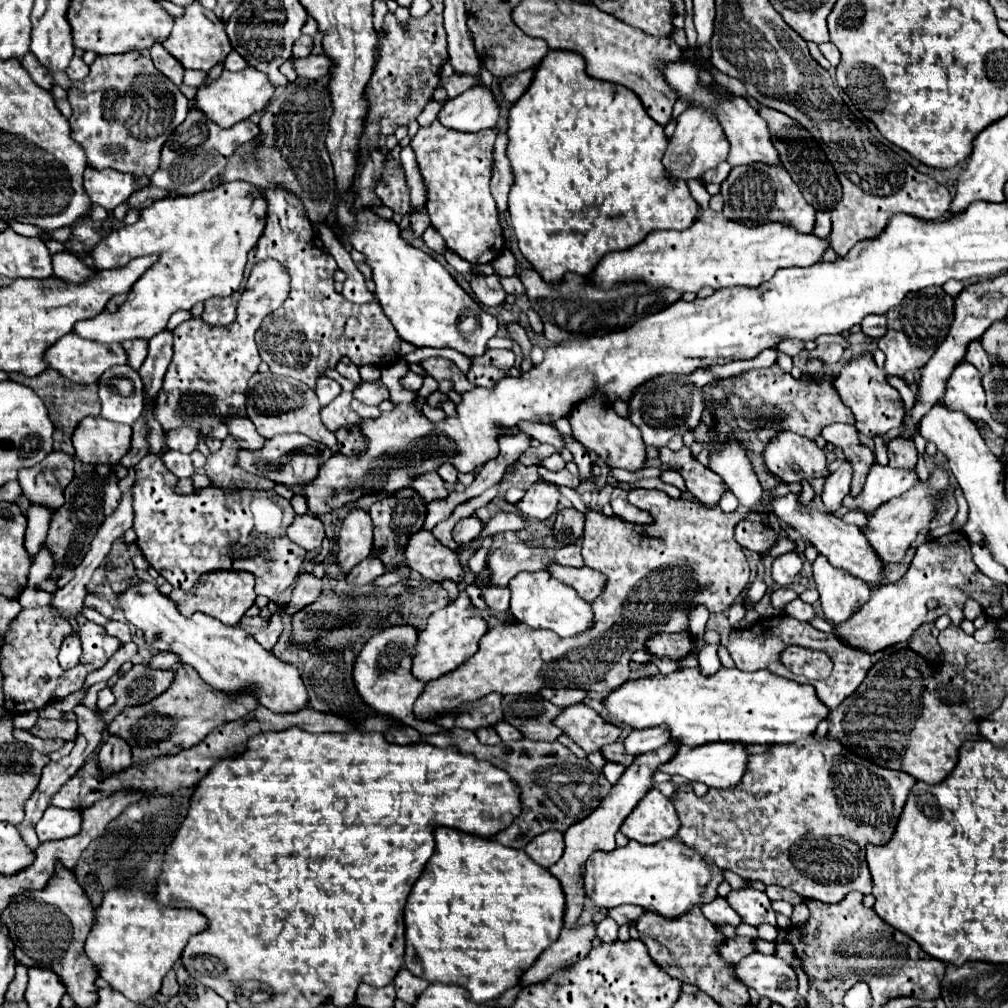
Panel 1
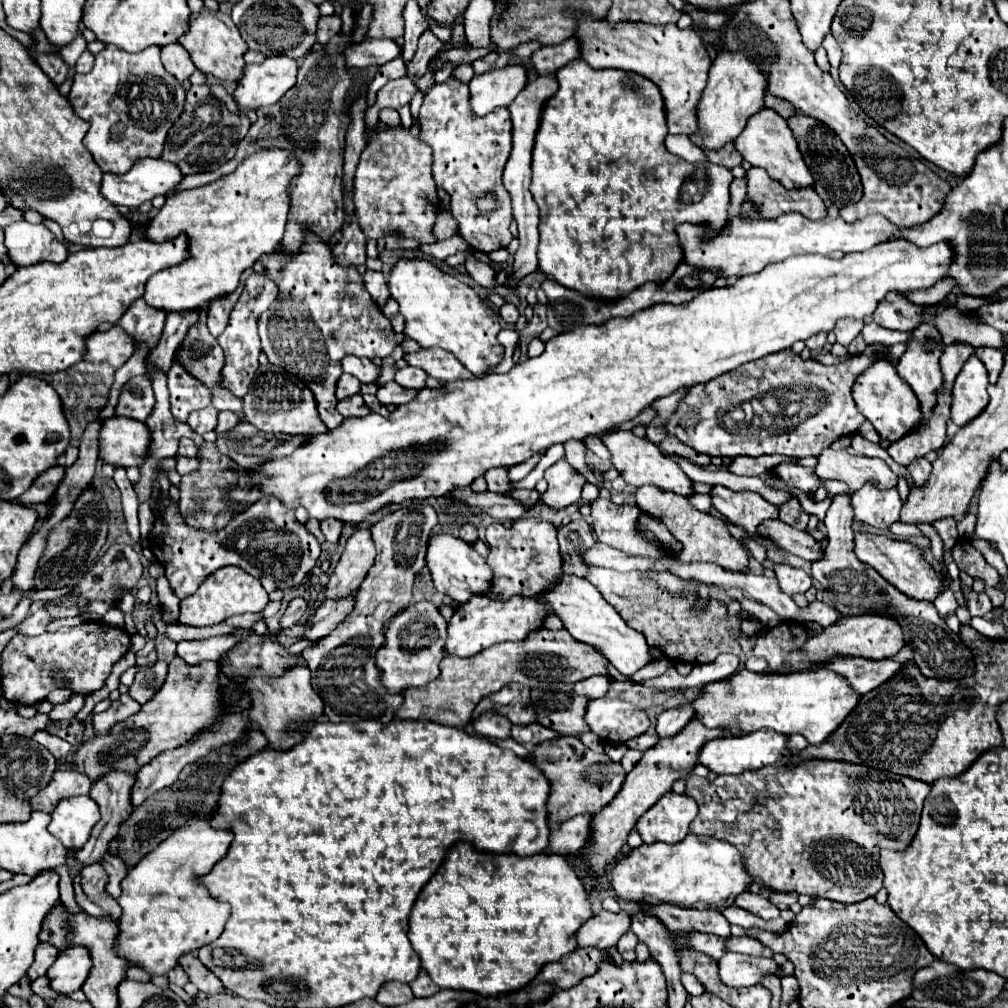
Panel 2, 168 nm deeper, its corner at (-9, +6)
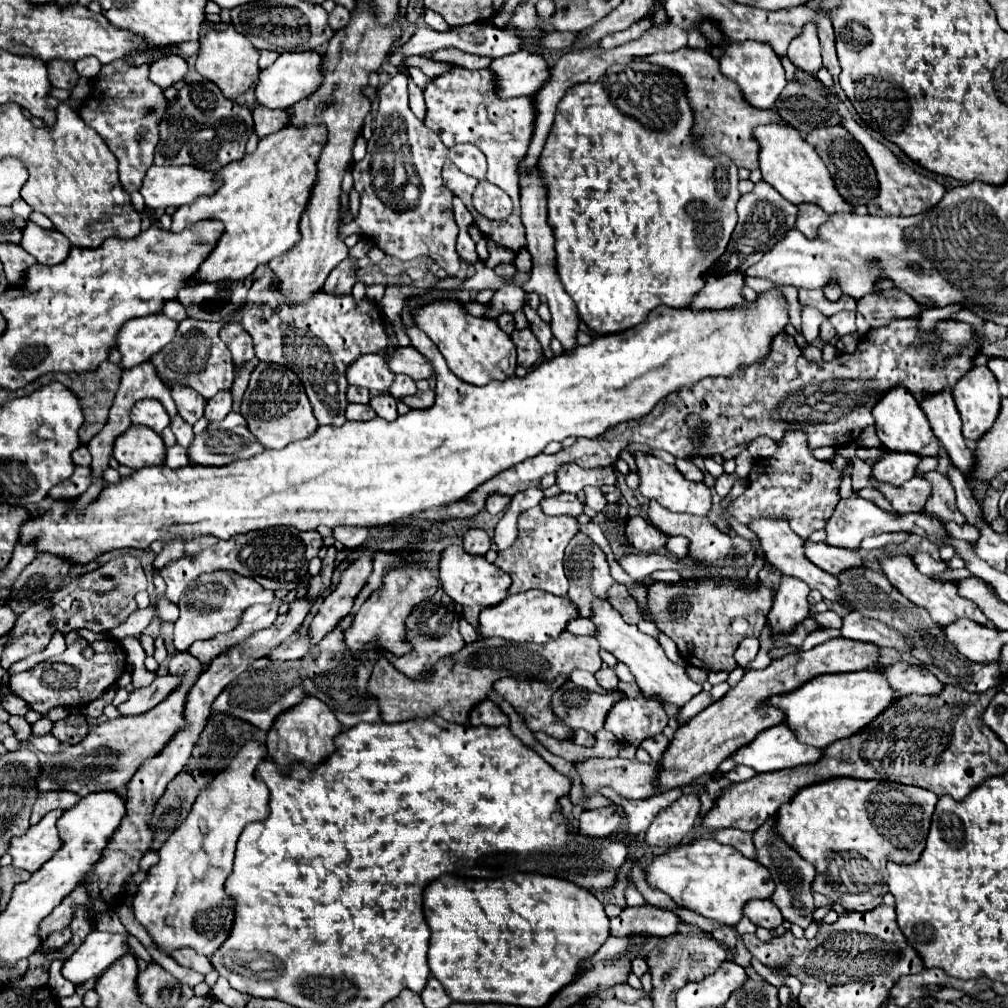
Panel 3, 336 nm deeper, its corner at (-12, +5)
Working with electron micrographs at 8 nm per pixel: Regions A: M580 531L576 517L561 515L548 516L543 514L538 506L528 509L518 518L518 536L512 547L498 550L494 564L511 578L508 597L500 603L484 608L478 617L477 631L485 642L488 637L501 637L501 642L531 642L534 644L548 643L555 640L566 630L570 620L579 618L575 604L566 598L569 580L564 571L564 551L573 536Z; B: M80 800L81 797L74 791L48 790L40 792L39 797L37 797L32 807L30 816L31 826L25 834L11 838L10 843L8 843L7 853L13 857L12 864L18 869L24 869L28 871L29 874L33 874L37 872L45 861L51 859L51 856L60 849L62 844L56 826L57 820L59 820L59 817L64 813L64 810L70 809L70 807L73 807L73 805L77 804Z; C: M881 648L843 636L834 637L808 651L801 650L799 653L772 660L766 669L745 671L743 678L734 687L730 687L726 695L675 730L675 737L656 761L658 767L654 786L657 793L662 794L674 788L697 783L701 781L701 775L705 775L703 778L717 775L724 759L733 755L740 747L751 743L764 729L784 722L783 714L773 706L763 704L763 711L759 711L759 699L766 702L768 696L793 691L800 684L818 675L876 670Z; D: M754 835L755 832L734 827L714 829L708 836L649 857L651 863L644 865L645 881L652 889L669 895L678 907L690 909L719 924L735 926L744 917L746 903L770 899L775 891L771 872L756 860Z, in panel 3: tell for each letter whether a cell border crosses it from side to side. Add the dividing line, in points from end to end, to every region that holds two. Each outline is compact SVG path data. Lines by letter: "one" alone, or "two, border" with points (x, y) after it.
A: two, border (508, 596), (529, 588), (539, 588), (565, 598)
B: two, border (63, 810), (50, 810), (31, 826)
C: one
D: two, border (709, 834), (719, 842), (729, 844), (741, 853), (755, 859)

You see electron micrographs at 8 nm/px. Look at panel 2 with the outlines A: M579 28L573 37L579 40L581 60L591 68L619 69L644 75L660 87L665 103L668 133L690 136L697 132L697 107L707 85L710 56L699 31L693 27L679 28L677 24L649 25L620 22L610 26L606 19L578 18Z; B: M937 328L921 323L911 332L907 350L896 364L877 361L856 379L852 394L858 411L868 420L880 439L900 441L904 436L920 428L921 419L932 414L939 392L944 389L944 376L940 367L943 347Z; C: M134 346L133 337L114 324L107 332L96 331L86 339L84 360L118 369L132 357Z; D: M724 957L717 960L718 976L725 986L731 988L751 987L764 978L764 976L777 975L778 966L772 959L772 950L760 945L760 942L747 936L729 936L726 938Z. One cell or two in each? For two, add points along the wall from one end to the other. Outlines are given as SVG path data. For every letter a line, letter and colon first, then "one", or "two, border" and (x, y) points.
A: one
B: two, border (895, 364), (897, 373), (908, 384), (915, 395), (919, 404), (919, 410), (923, 416)
C: one
D: two, border (727, 952), (736, 951), (757, 957), (771, 958)

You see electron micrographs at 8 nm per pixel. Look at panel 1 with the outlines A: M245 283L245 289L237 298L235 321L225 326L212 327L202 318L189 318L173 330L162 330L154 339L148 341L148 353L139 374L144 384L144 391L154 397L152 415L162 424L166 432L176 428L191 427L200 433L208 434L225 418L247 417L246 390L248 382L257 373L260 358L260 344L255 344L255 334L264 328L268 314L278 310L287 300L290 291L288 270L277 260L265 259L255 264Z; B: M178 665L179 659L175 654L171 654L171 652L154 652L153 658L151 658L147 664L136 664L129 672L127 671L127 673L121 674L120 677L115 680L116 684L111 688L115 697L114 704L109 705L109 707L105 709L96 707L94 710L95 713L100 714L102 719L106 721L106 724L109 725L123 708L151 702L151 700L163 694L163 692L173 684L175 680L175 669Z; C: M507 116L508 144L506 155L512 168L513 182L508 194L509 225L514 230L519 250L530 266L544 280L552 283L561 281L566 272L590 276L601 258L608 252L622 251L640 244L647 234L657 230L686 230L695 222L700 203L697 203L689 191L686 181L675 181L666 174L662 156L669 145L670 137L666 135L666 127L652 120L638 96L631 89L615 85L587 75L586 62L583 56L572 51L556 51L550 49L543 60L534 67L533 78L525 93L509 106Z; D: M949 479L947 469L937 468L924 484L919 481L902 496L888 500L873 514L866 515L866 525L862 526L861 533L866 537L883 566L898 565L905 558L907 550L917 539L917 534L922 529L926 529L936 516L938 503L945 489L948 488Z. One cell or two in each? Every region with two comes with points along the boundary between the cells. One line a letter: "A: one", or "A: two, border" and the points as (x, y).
A: two, border (173, 330), (172, 356), (162, 377), (161, 387), (156, 393), (156, 397)
B: two, border (147, 664), (148, 668), (157, 670), (174, 669)
C: one
D: one

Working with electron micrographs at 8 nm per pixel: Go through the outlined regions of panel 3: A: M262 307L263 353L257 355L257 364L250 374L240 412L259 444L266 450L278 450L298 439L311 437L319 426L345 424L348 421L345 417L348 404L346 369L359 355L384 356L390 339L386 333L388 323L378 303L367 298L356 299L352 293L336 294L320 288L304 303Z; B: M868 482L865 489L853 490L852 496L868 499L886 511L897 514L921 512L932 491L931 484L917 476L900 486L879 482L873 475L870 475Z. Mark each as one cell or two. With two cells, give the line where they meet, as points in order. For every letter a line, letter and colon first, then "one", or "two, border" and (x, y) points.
A: two, border (257, 362), (266, 361), (283, 364), (298, 376), (319, 425)
B: two, border (869, 485), (882, 497), (895, 511)

